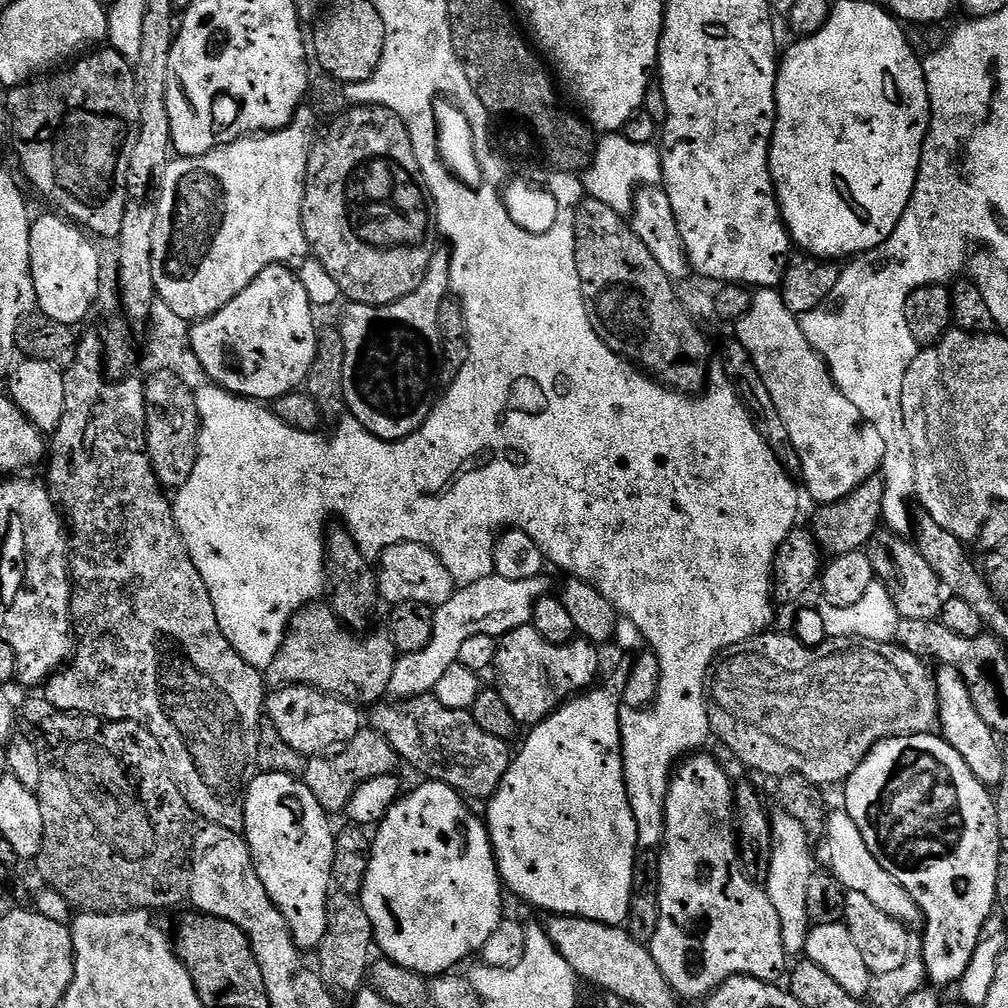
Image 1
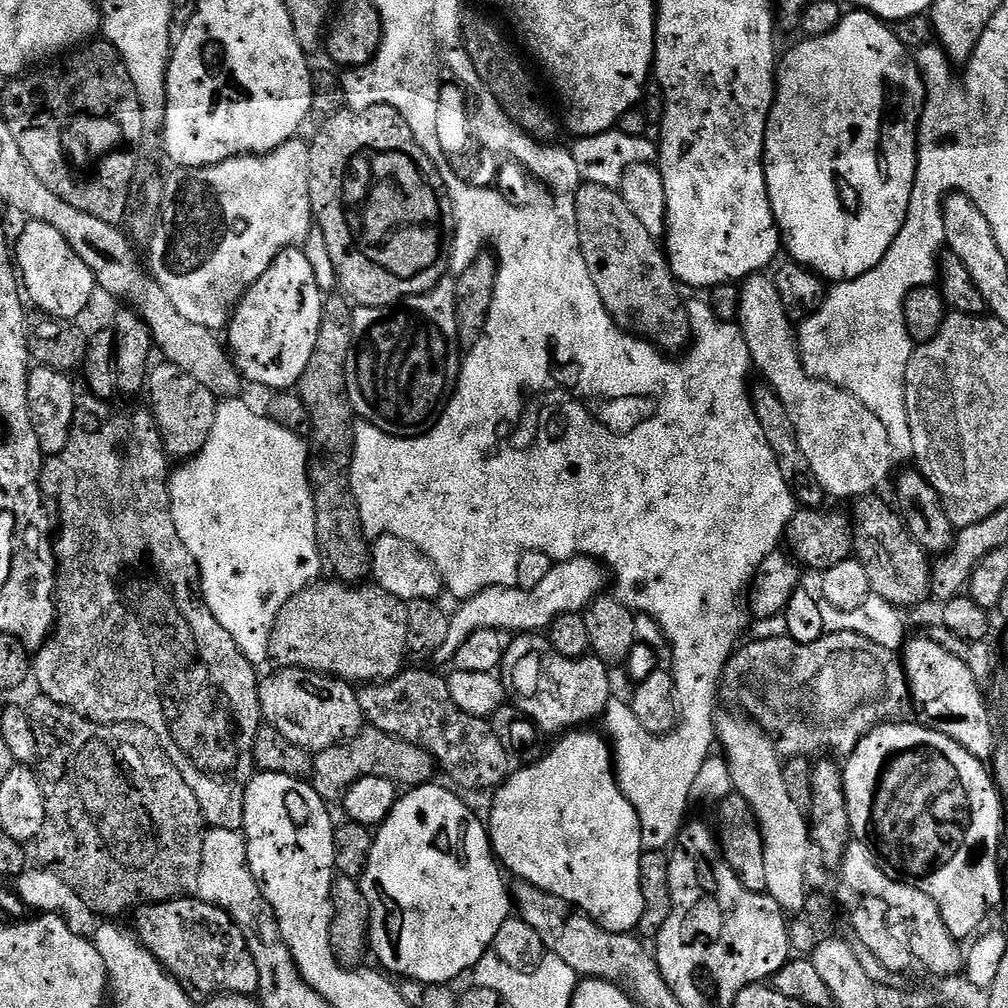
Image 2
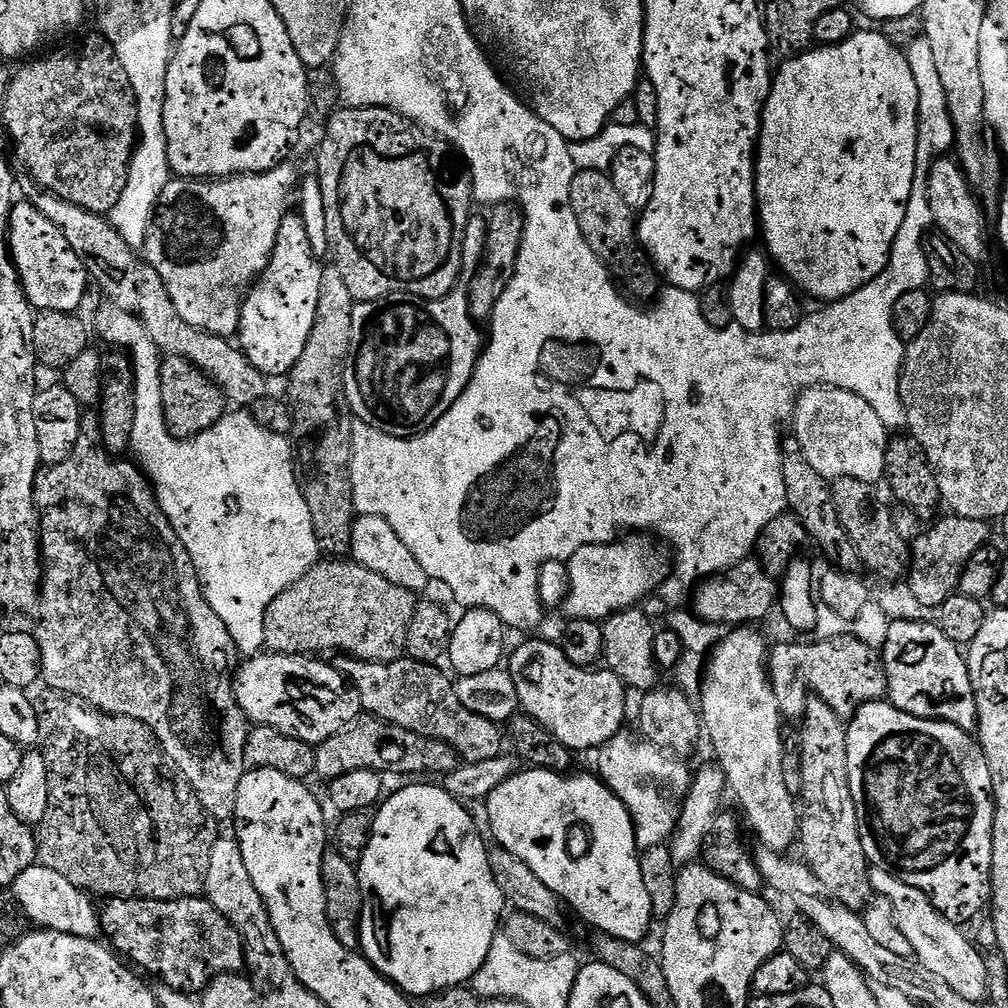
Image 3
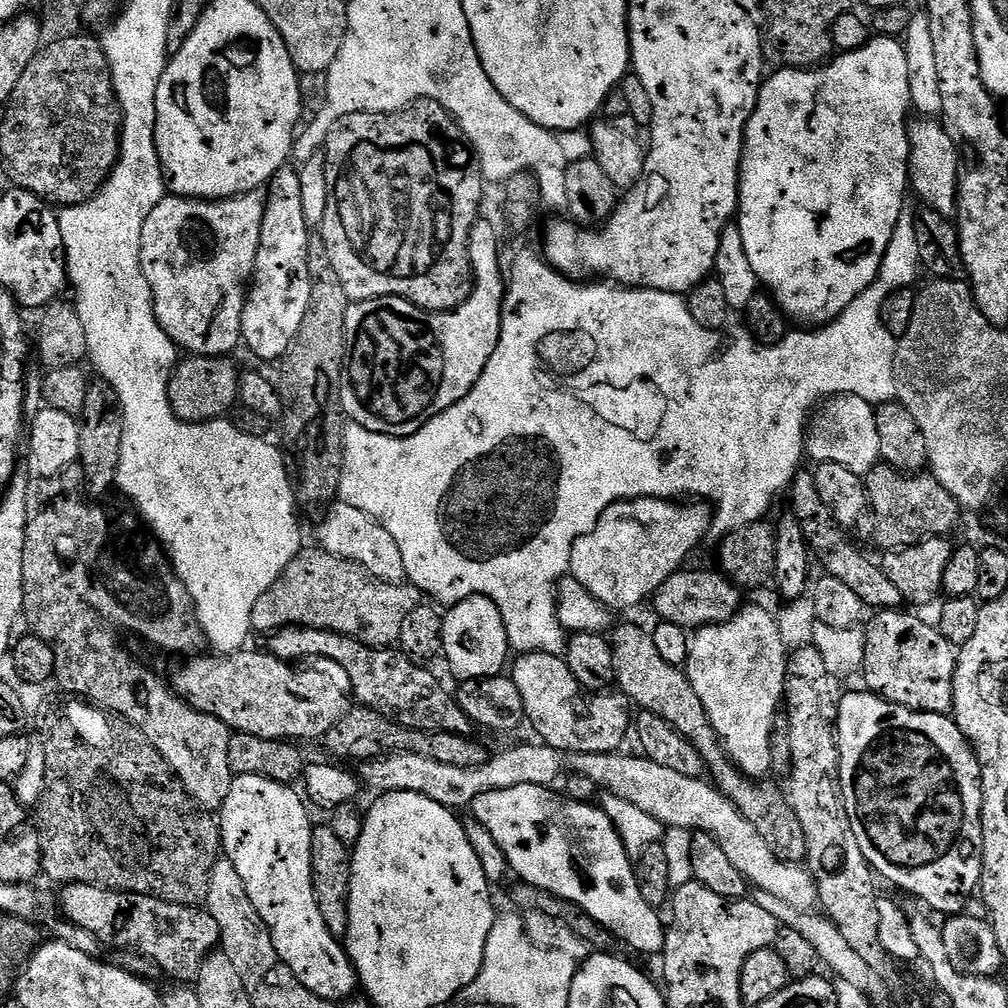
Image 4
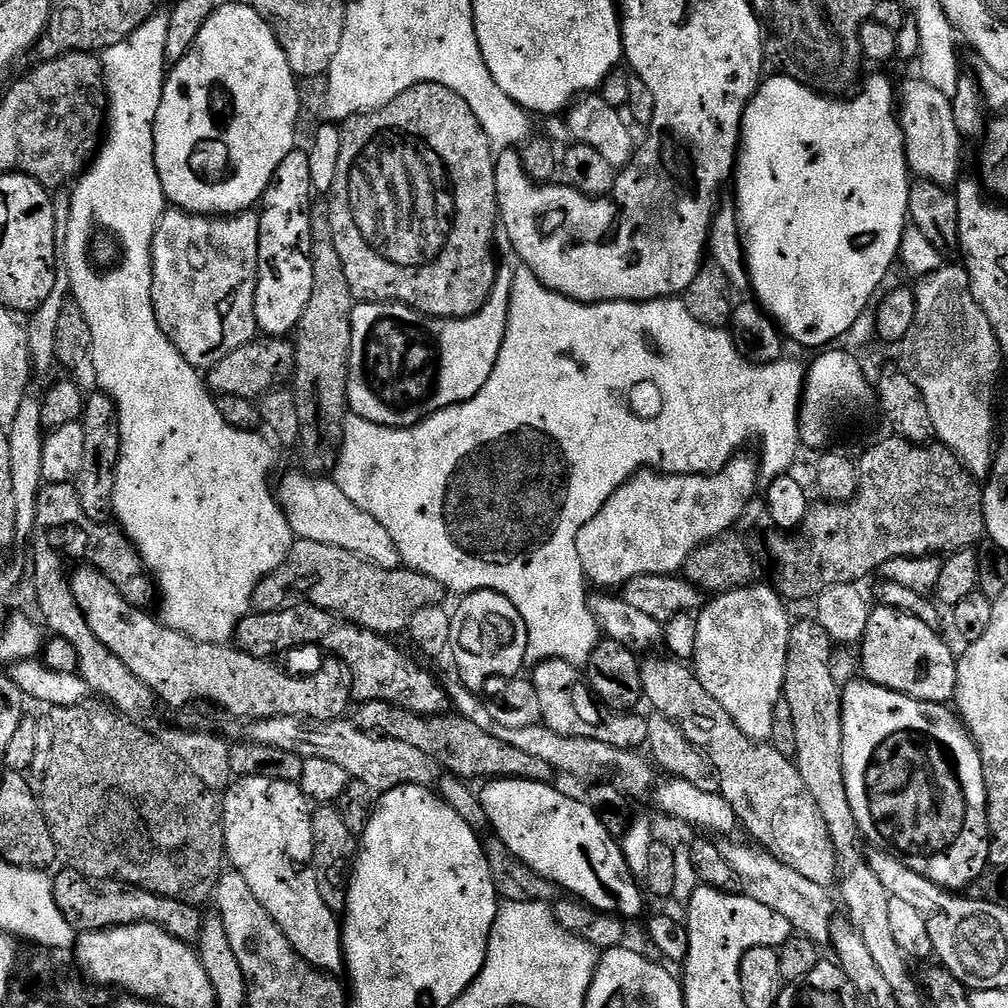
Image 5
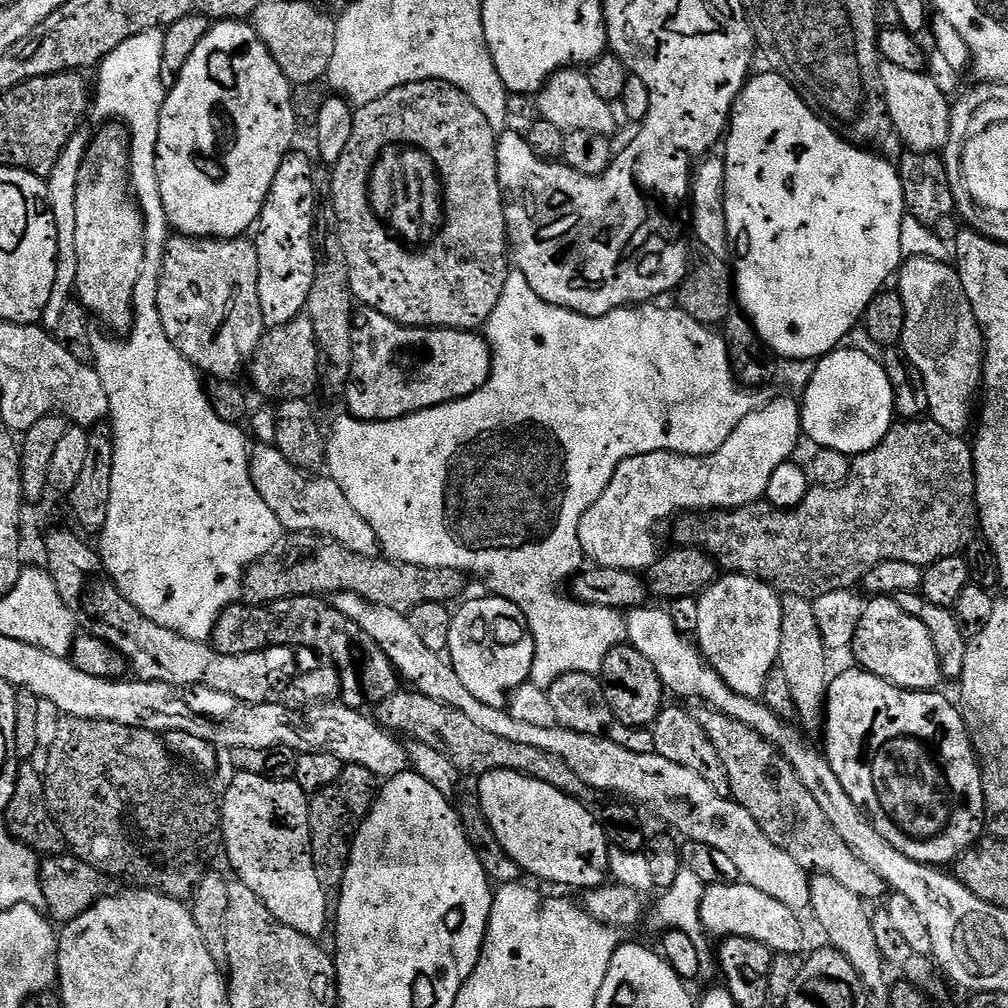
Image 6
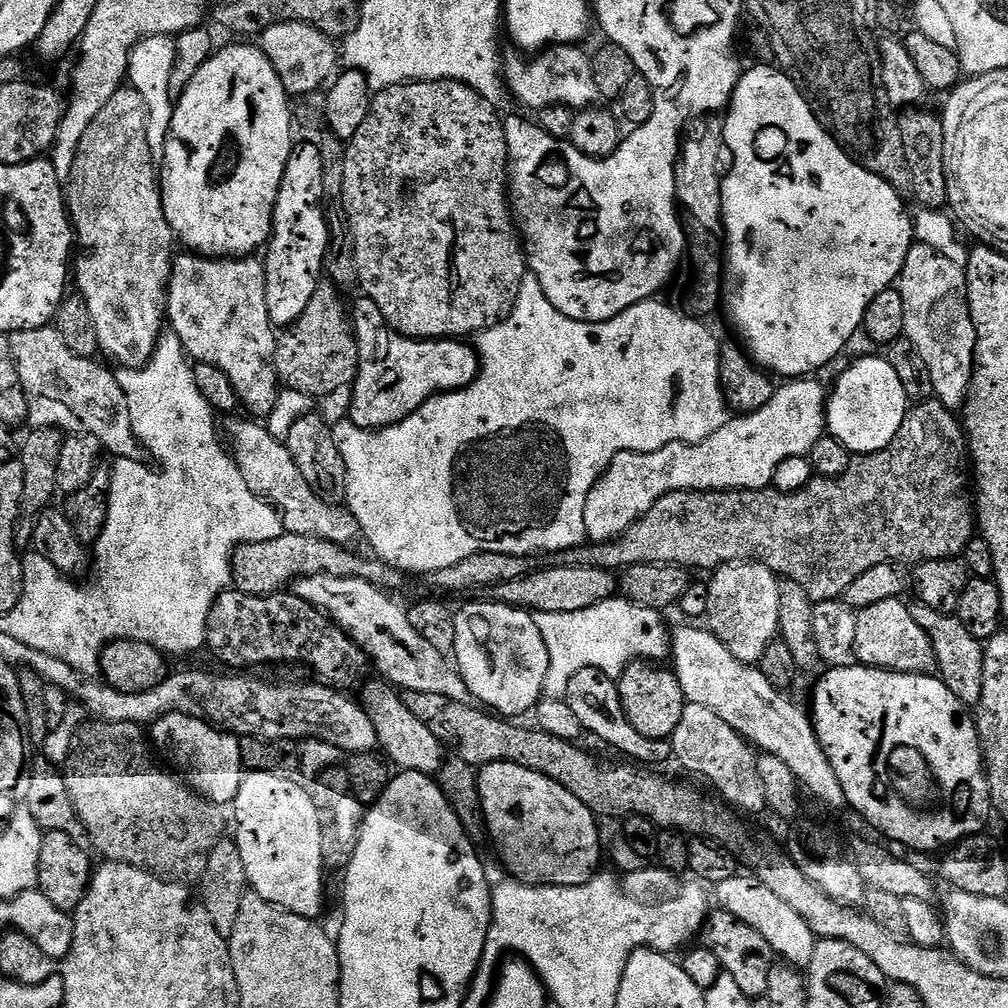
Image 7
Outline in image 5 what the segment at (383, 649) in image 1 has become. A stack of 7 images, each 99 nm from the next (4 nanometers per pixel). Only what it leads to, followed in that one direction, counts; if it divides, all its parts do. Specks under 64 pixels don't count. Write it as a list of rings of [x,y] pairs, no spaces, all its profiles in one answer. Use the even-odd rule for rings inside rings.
[[[296,540],[293,543],[292,549],[290,550],[290,554],[284,560],[284,565],[279,568],[278,571],[273,572],[270,578],[265,578],[263,582],[260,583],[258,587],[256,587],[256,593],[252,596],[253,605],[260,606],[272,606],[272,604],[276,600],[276,595],[279,592],[297,592],[297,597],[303,598],[307,603],[313,604],[314,606],[318,606],[322,610],[326,610],[327,612],[333,612],[335,616],[339,616],[342,620],[347,620],[349,624],[356,624],[359,628],[365,628],[366,630],[370,630],[371,632],[379,632],[381,636],[388,638],[393,634],[391,632],[400,632],[403,633],[405,629],[408,627],[408,623],[410,622],[410,618],[414,618],[414,614],[418,614],[418,610],[422,610],[428,604],[440,604],[443,601],[443,596],[446,596],[446,589],[443,584],[438,583],[434,578],[430,578],[429,576],[423,576],[421,572],[414,572],[409,570],[407,567],[401,566],[395,568],[392,572],[390,570],[382,570],[378,566],[374,566],[373,564],[368,564],[365,560],[360,560],[354,554],[350,554],[350,550],[342,550],[338,546],[326,546],[322,542],[310,542],[309,540]]]

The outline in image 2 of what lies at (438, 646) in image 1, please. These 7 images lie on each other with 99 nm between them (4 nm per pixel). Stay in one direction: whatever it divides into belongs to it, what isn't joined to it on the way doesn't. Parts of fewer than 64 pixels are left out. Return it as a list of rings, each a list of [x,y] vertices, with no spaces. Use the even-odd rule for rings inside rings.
[[[574,556],[570,560],[553,563],[546,578],[533,589],[522,589],[517,586],[483,588],[476,596],[470,596],[463,601],[456,613],[454,611],[451,613],[446,630],[446,642],[442,642],[442,646],[434,654],[435,659],[451,661],[462,646],[462,642],[466,642],[466,638],[479,629],[495,628],[504,634],[509,634],[508,632],[512,632],[511,634],[536,634],[541,630],[546,630],[562,614],[583,613],[588,605],[605,591],[603,590],[604,572],[606,576],[606,568],[601,561],[593,560],[590,556]]]

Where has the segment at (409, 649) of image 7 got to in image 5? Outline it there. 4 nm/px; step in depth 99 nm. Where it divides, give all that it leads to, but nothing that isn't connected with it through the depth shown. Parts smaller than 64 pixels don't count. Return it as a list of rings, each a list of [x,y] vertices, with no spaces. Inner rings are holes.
[[[452,678],[452,681],[447,682],[446,689],[451,707],[459,715],[474,722],[474,726],[480,727],[481,730],[486,730],[486,734],[490,734],[490,738],[499,738],[502,742],[507,742],[509,746],[514,746],[517,750],[532,755],[533,758],[539,758],[541,762],[546,762],[557,773],[565,772],[568,776],[600,776],[603,772],[613,772],[620,779],[616,780],[625,793],[633,792],[634,795],[640,796],[643,792],[651,793],[653,791],[653,765],[647,759],[644,761],[640,757],[639,751],[615,748],[606,742],[587,740],[577,736],[563,736],[550,730],[542,722],[534,726],[526,726],[522,730],[501,726],[499,722],[494,722],[494,718],[490,718],[490,710],[486,710],[483,699],[473,689],[461,684],[459,679]],[[728,844],[722,848],[726,862],[730,862],[734,874],[740,879],[743,895],[754,898],[754,902],[762,902],[762,906],[770,906],[770,910],[782,914],[782,918],[790,921],[799,935],[807,936],[818,946],[829,945],[832,922],[836,914],[836,904],[829,896],[829,889],[802,878],[802,874],[790,870],[790,866],[786,866],[763,848],[748,844]]]

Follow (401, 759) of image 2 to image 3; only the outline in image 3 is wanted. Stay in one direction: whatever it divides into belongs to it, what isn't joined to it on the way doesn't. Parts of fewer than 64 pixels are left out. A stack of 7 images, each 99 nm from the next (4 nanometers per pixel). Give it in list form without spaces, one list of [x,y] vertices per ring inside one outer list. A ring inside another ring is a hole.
[[[360,718],[344,731],[334,734],[334,738],[326,738],[322,743],[315,745],[316,749],[316,771],[317,777],[321,776],[324,782],[331,782],[342,778],[342,774],[354,774],[354,770],[370,770],[371,772],[389,772],[395,774],[412,775],[419,777],[420,771],[440,772],[447,774],[460,767],[462,761],[446,742],[431,740],[422,734],[414,734],[410,730],[402,730],[402,726],[388,724],[384,720],[375,718]]]

